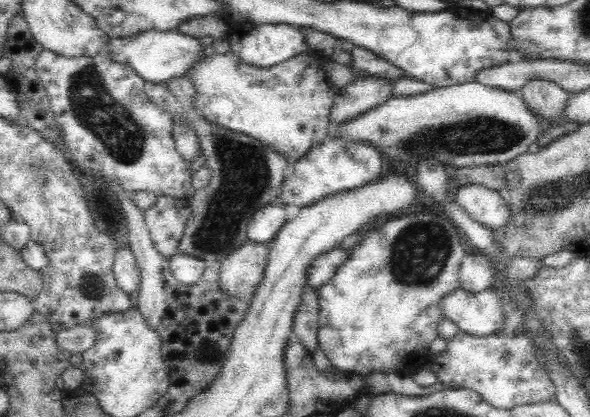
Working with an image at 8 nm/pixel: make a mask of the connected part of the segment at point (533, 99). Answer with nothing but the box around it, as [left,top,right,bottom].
[520,80,568,128]

